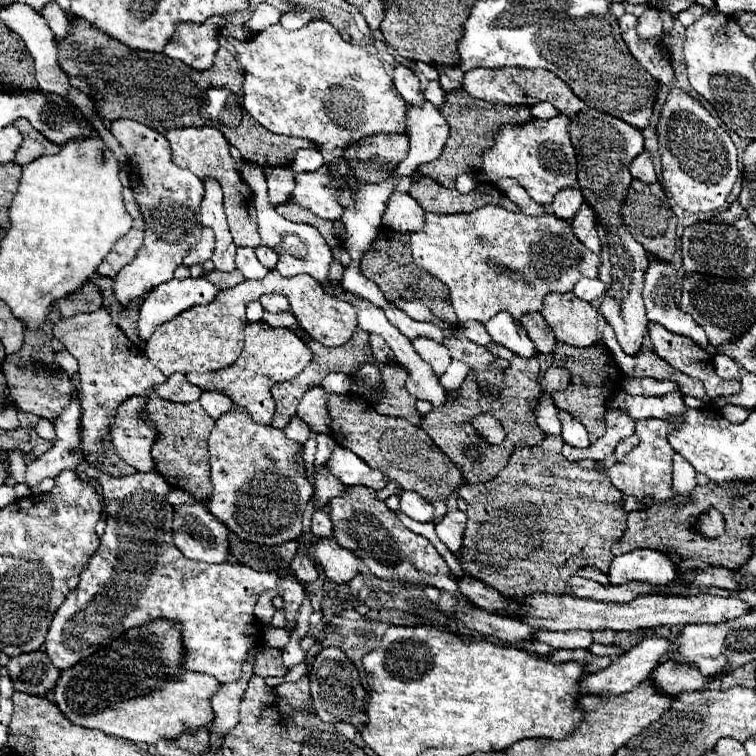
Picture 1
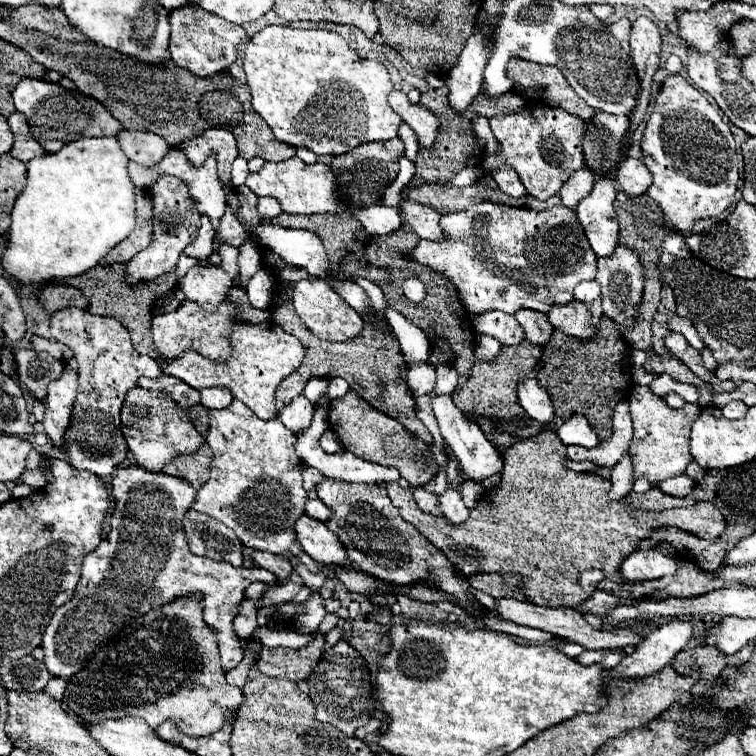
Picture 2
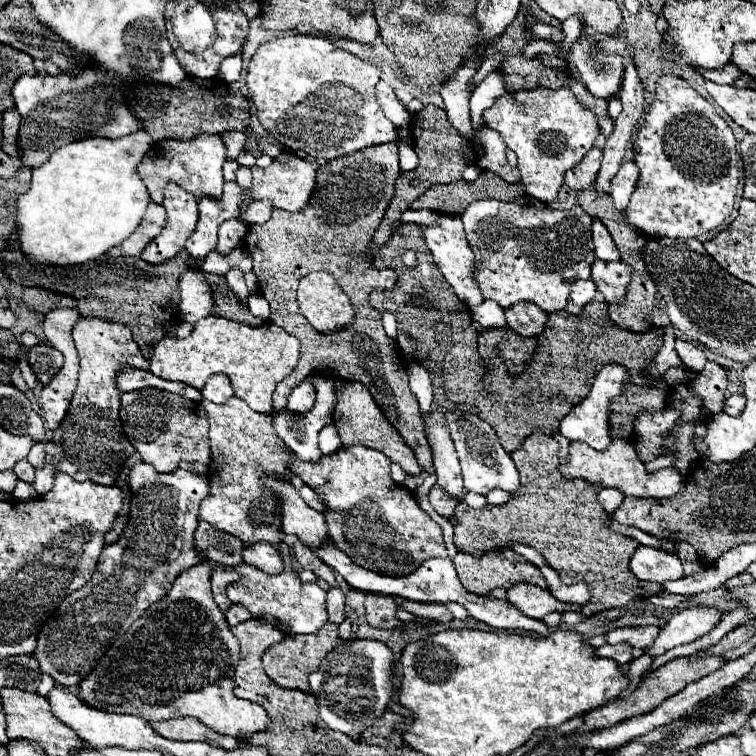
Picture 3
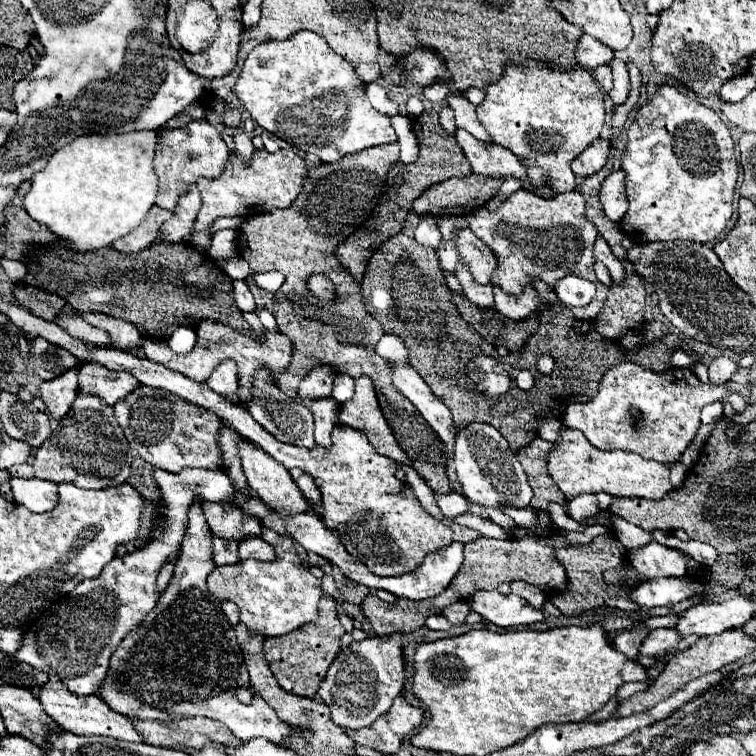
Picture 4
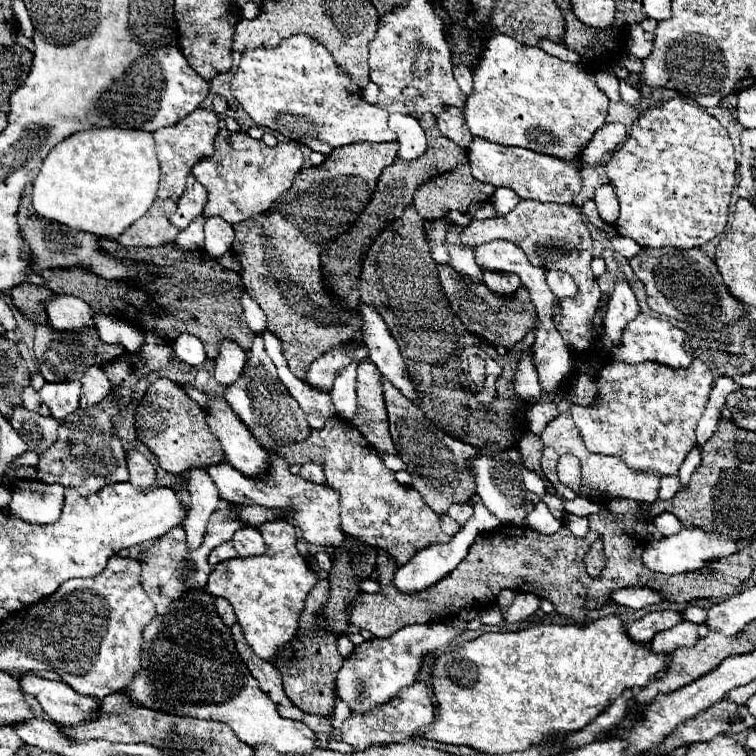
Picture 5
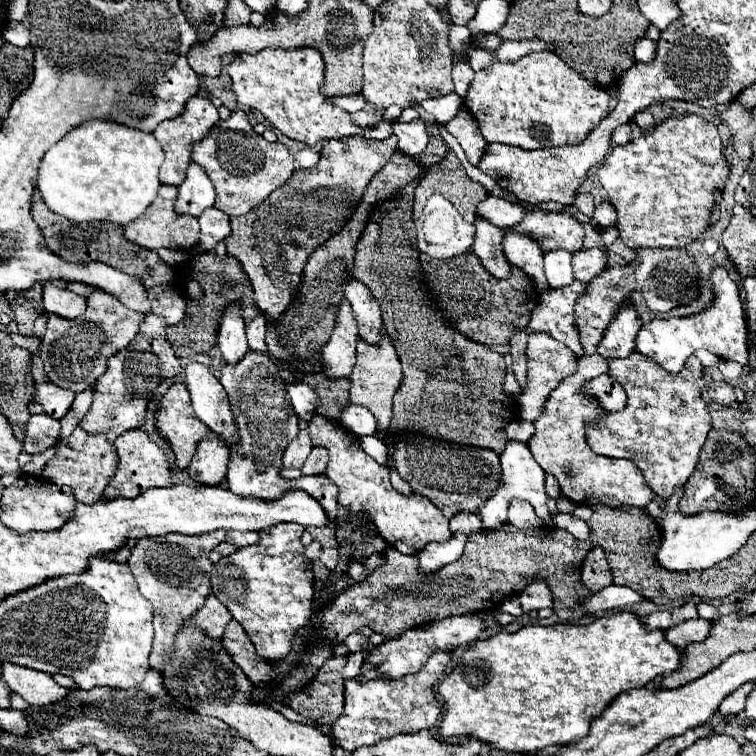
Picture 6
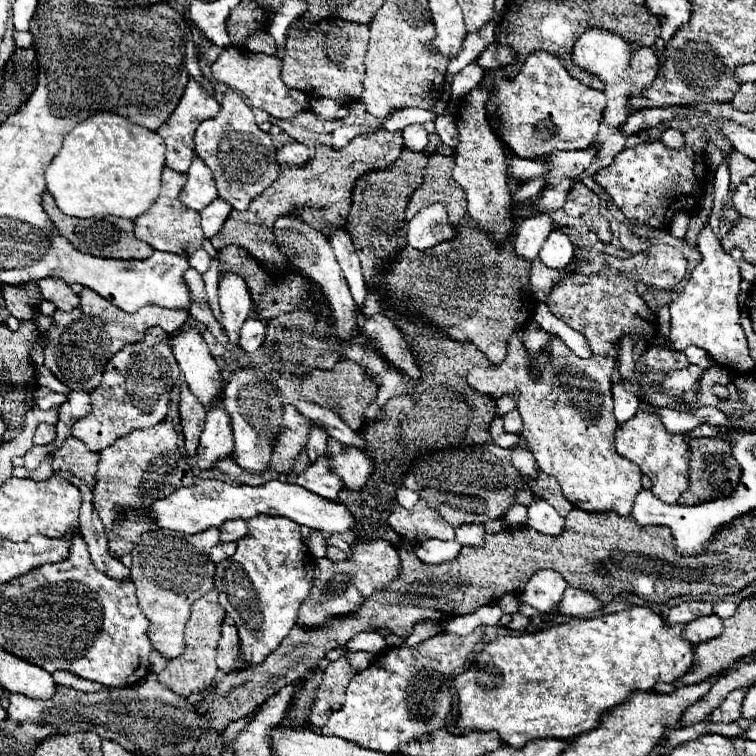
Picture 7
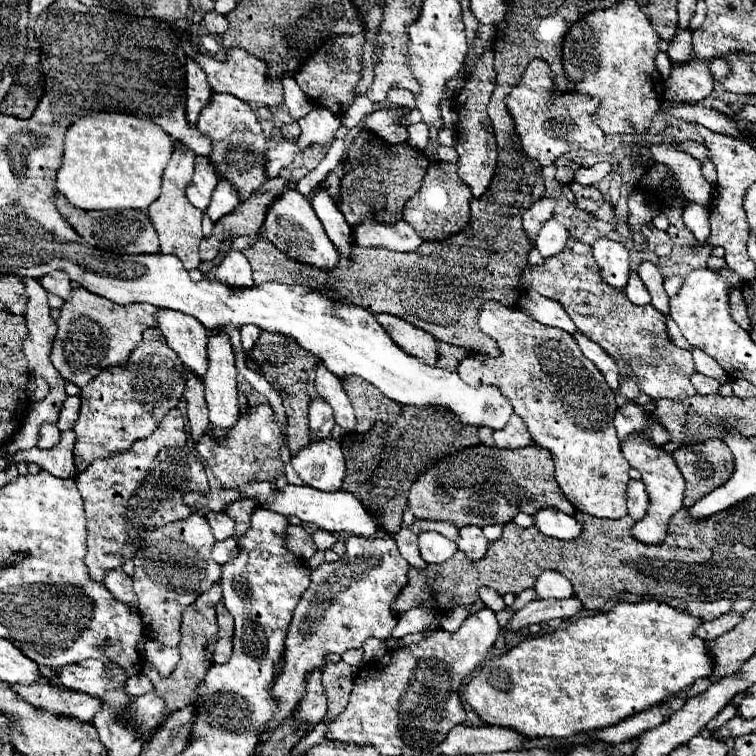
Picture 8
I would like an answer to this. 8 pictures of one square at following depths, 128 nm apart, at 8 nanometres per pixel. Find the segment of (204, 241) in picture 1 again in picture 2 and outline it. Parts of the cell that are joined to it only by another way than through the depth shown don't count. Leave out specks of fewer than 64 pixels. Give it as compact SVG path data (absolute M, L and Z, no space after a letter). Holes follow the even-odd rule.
M202 216L202 226L200 226L200 232L198 232L198 238L186 246L186 254L188 256L194 256L198 260L206 260L210 254L212 254L212 238L214 238L216 230L210 222L208 216Z

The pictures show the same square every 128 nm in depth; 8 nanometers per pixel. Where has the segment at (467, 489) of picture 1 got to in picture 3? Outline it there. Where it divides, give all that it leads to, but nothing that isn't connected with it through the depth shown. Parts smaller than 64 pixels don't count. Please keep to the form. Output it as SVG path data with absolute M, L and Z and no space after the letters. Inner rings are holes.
M532 434L526 442L510 454L518 472L522 490L504 506L470 508L464 502L454 512L454 544L468 554L484 554L498 546L510 546L512 542L528 544L536 548L546 562L560 572L564 584L586 584L592 598L580 608L582 616L592 616L600 610L622 608L634 602L642 602L662 590L656 582L641 581L630 570L630 556L638 548L638 540L626 538L606 528L610 514L598 506L596 492L588 482L566 482L558 474L558 450L560 444L546 434Z

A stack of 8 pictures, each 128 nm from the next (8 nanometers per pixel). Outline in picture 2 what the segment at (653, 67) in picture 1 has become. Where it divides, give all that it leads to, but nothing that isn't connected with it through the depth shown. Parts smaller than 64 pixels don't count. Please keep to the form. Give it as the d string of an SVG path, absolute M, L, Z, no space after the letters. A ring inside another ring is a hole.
M620 18L618 22L614 22L614 24L610 24L610 32L612 32L612 36L620 42L620 46L622 46L622 50L624 52L628 52L628 36L630 36L630 20L628 18Z

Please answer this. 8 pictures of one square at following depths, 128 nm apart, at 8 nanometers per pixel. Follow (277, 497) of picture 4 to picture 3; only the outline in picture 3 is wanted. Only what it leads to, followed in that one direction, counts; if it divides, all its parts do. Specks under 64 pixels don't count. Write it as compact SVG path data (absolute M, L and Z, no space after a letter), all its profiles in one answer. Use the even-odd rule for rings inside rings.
M266 474L266 476L262 476L262 482L266 488L274 490L280 500L282 530L286 534L298 536L310 548L316 548L324 540L328 540L324 514L312 510L306 502L302 502L302 496L286 478Z

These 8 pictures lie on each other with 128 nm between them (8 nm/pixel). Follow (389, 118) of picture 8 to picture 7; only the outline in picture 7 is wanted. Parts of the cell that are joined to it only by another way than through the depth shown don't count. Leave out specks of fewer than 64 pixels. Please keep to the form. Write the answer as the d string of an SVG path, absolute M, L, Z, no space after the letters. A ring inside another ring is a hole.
M384 128L356 136L342 150L328 148L326 144L316 144L316 156L312 162L284 170L278 176L278 180L272 182L272 186L268 186L258 198L254 198L254 202L250 202L244 214L242 212L230 214L222 230L216 236L212 236L212 246L216 250L222 250L224 246L230 244L242 246L248 252L252 252L254 258L258 258L262 264L266 264L270 272L276 274L288 272L292 266L278 252L272 234L276 218L298 210L302 218L310 222L310 226L318 226L318 230L322 232L330 230L330 226L344 224L346 214L350 212L350 188L354 186L354 180L366 170L386 168L400 156L400 150L402 150L402 132L388 132Z

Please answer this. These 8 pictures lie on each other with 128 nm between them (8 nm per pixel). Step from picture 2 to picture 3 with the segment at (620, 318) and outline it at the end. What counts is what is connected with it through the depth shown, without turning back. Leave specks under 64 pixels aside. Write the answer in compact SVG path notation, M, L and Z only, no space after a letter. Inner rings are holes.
M596 260L592 266L592 280L598 290L604 294L608 304L622 302L626 296L626 286L630 282L630 266L618 262L602 262Z

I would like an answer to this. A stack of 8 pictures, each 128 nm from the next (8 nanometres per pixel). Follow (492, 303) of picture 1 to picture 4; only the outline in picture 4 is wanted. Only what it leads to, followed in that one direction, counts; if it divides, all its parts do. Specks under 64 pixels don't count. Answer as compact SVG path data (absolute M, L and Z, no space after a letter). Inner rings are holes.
M518 190L500 210L490 212L482 206L467 216L470 229L498 256L500 264L490 284L502 286L510 294L520 294L522 286L530 284L532 278L542 278L548 286L554 286L562 276L578 276L598 284L592 270L592 248L598 238L598 230L586 218L584 204L584 196L576 190L558 194L550 200Z

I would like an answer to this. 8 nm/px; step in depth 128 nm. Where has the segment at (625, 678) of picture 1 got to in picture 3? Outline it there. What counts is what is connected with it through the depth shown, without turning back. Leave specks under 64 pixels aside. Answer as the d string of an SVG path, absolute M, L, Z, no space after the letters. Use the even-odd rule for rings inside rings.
M714 606L684 608L682 612L674 614L668 620L668 624L662 628L658 640L654 642L654 646L646 652L656 658L670 648L676 648L680 644L692 642L692 640L708 634L710 630L714 630L720 624L720 620L722 620L722 612Z

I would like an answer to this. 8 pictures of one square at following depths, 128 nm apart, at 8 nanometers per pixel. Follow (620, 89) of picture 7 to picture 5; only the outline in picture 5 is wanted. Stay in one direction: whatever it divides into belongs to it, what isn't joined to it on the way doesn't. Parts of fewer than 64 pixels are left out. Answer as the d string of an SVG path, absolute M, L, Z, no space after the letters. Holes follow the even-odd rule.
M639 24L630 27L627 41L631 53L638 56L640 60L644 60L652 52L652 40L646 36L646 32Z

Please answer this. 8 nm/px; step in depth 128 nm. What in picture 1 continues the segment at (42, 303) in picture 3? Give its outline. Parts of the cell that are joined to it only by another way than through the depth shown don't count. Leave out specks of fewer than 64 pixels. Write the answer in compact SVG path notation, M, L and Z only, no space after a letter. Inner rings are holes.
M86 282L82 288L68 294L66 298L60 298L54 302L54 308L58 308L62 318L70 318L80 312L94 312L100 306L102 306L100 290L94 288L90 282Z

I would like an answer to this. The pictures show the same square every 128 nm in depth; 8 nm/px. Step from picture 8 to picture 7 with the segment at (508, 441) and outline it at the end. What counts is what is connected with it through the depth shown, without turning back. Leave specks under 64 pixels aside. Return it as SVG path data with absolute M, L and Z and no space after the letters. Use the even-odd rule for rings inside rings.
M512 410L506 418L504 418L504 430L510 434L520 434L522 432L522 418L516 410Z

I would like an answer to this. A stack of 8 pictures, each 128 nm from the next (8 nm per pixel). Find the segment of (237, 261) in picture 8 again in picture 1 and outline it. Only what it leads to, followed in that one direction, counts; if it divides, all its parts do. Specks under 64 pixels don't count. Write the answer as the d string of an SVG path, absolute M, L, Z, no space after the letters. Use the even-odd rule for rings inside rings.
M202 392L200 404L212 418L220 418L222 414L226 414L232 408L230 396L220 394L220 392Z

